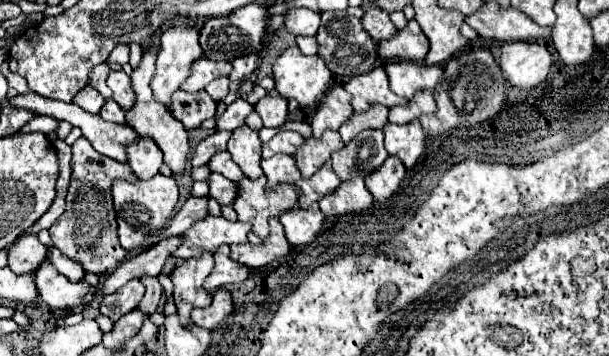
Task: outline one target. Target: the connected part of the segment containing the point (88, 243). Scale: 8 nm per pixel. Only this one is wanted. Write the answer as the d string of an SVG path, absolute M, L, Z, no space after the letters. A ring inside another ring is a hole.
M81 136L73 144L71 184L69 184L65 212L49 228L53 246L61 250L63 256L79 262L85 272L93 272L99 276L113 272L127 258L127 252L119 246L119 236L117 236L117 220L111 196L111 184L115 180L125 180L135 184L137 176L133 174L129 164L119 164L113 158L99 154L89 144L89 140Z

